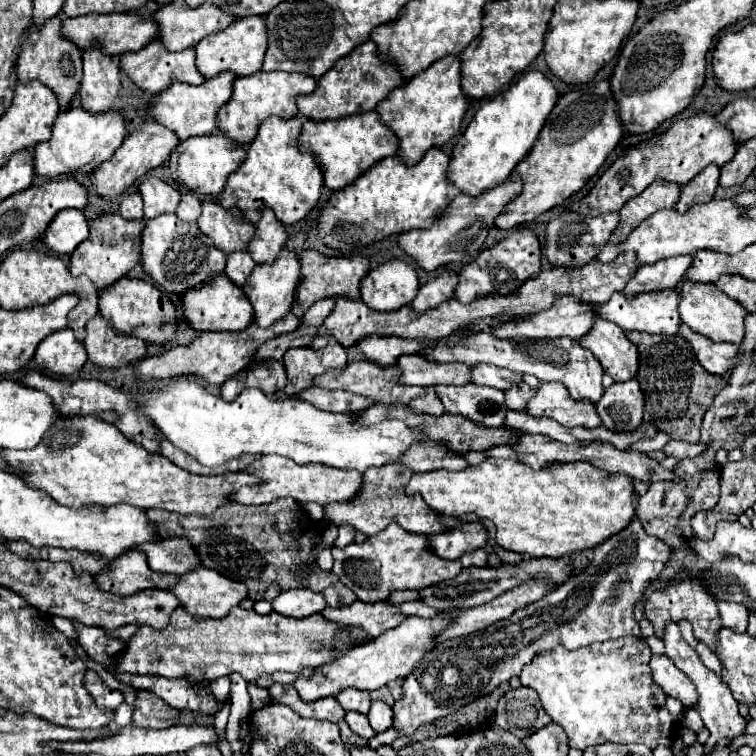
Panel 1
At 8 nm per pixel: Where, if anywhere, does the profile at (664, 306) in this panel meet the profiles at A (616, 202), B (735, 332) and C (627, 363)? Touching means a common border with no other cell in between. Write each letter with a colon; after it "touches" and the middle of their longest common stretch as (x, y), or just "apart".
A: apart
B: touches (677, 305)
C: touches (612, 321)

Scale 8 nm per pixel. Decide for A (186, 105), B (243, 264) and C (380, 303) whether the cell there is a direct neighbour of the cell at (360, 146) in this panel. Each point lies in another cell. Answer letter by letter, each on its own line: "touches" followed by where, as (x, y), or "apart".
A: apart
B: apart
C: apart

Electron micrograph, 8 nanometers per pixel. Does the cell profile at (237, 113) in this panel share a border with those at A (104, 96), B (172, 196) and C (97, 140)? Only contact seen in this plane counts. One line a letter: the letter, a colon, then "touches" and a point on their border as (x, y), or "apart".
A: apart
B: apart
C: apart

